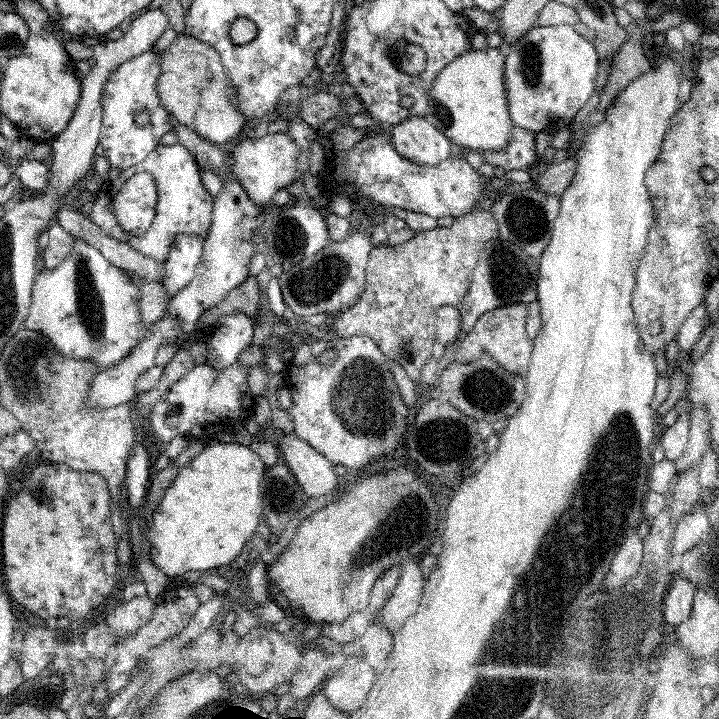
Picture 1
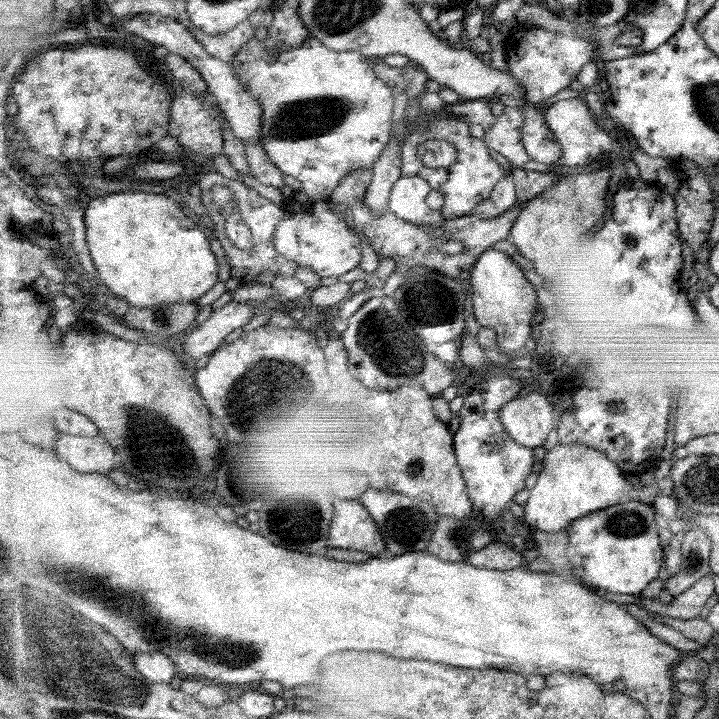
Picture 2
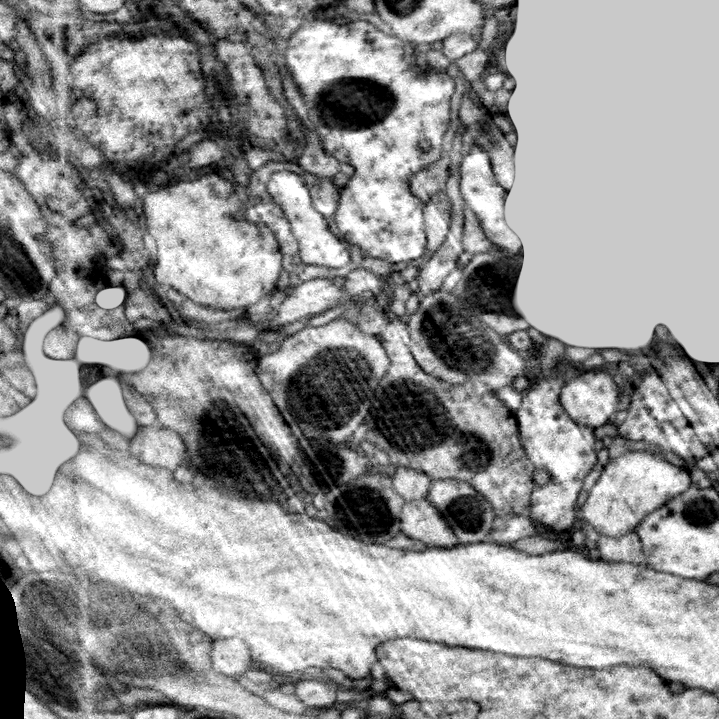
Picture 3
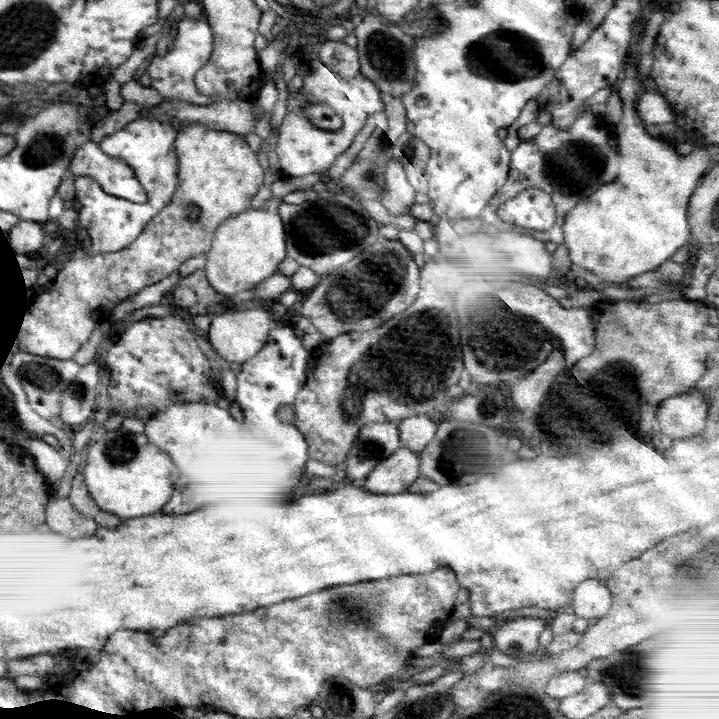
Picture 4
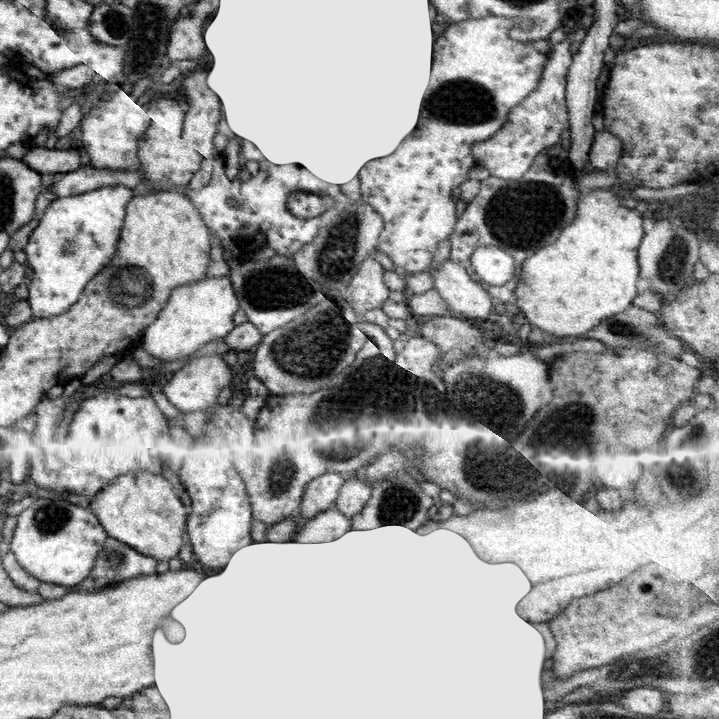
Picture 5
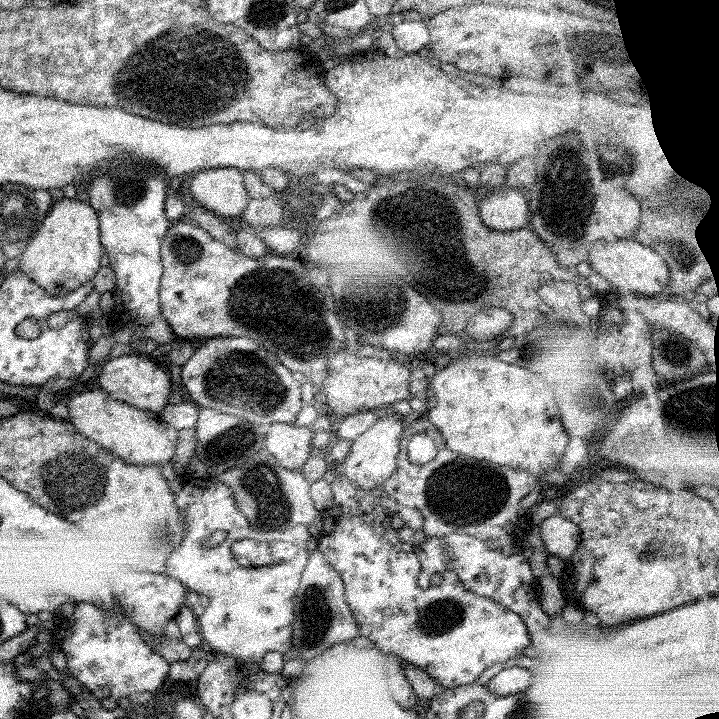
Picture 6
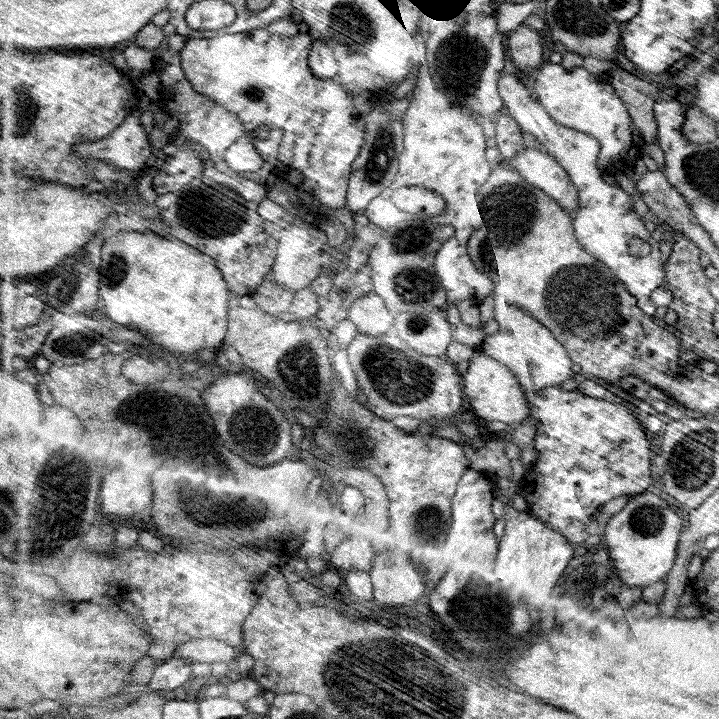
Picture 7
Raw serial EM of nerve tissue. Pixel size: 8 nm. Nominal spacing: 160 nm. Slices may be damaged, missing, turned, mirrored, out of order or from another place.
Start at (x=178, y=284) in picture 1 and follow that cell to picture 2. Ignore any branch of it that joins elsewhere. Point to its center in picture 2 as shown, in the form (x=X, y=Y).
(x=408, y=201)

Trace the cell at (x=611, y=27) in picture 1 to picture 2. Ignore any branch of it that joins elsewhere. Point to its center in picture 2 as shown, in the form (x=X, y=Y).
(x=697, y=559)

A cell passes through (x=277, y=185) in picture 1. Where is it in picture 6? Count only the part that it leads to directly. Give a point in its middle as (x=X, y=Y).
(x=138, y=437)

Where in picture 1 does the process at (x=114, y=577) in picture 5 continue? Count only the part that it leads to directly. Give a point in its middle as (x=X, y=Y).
(x=520, y=151)

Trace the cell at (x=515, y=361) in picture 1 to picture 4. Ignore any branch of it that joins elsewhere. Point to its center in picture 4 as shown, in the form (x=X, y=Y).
(x=393, y=475)

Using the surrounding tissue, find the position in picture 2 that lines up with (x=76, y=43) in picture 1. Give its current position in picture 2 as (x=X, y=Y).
(x=603, y=72)

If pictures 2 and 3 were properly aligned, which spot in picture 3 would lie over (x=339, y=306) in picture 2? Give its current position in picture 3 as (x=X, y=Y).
(x=403, y=292)

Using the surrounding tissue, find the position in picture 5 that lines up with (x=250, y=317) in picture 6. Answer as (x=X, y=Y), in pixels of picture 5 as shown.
(x=335, y=414)

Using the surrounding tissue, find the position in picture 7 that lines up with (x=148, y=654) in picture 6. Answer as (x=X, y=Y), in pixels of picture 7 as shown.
(x=548, y=105)

